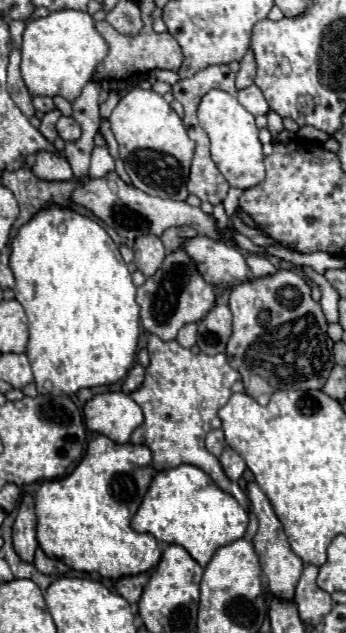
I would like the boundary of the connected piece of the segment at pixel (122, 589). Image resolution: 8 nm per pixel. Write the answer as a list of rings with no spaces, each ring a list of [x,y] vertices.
[[[140,573],[140,575],[130,575],[130,577],[122,577],[116,581],[116,591],[120,595],[124,595],[124,599],[128,599],[128,603],[136,603],[144,591],[144,585],[148,583],[150,575],[148,573]]]

